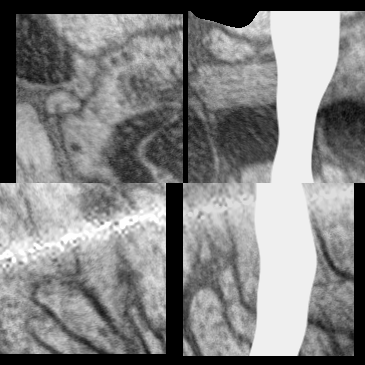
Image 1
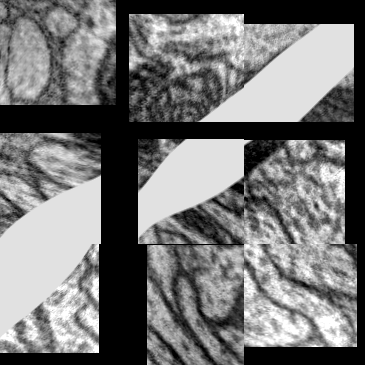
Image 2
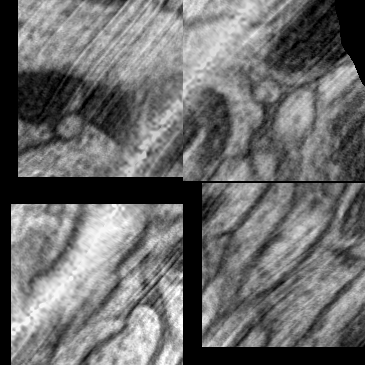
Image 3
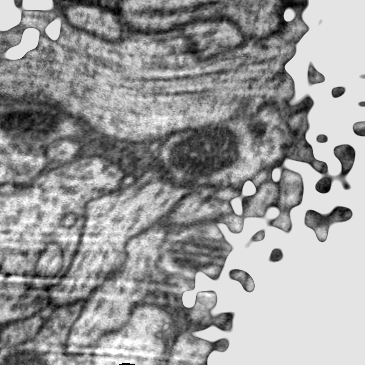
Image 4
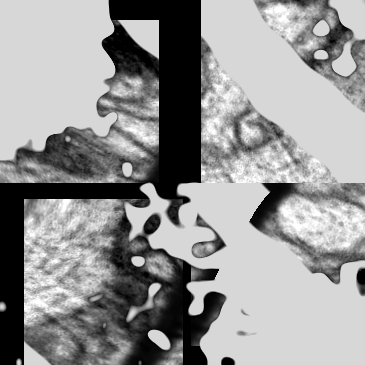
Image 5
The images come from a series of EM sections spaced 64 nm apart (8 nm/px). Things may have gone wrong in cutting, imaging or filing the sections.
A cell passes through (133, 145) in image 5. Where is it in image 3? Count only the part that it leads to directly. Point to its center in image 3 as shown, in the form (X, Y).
(245, 241)

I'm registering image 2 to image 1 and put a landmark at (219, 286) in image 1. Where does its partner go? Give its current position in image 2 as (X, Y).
(248, 260)

